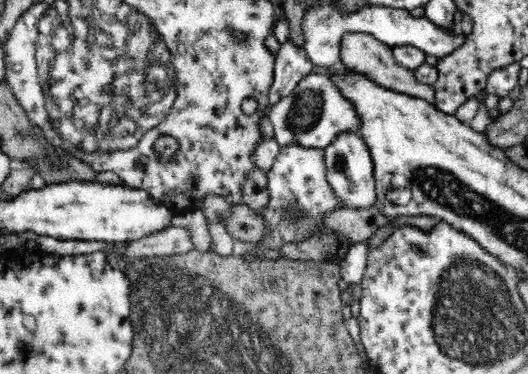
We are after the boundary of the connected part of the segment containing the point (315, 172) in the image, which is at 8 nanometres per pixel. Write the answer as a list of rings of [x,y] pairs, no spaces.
[[[289,144],[289,146],[281,147],[278,155],[275,157],[271,170],[266,172],[268,178],[269,203],[266,208],[261,210],[261,215],[268,222],[269,236],[265,238],[261,244],[254,244],[255,250],[258,247],[265,249],[276,249],[281,243],[289,241],[303,241],[308,238],[309,234],[313,234],[319,223],[324,223],[324,214],[338,208],[339,204],[336,200],[334,192],[331,190],[330,184],[326,181],[326,158],[323,150],[318,148],[305,148],[299,144]]]

